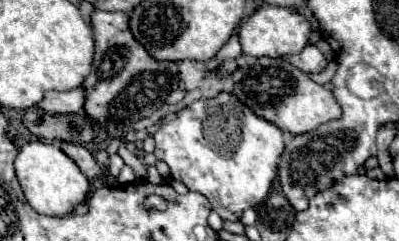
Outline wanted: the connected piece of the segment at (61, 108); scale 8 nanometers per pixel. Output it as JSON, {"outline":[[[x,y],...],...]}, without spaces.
{"outline":[[[83,87],[67,91],[67,93],[59,93],[59,91],[49,91],[45,93],[43,101],[37,105],[41,109],[45,109],[47,113],[79,113],[83,111]]]}

